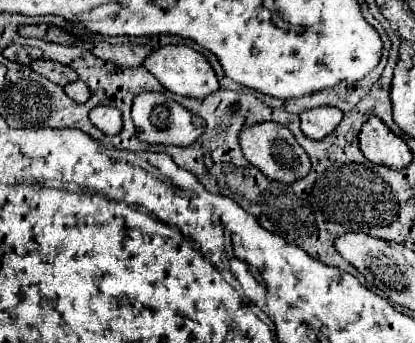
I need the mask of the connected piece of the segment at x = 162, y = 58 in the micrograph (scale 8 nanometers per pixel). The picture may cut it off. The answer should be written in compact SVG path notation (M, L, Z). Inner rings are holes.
M178 44L178 46L162 46L162 48L154 50L144 60L144 68L148 72L152 72L160 80L160 84L164 88L168 88L170 92L180 94L180 96L204 98L204 96L208 96L208 94L212 94L212 92L216 92L220 88L218 78L216 78L212 66L208 64L208 60L190 46L182 46L182 44Z

